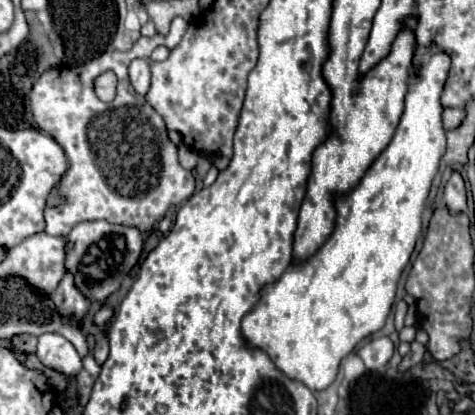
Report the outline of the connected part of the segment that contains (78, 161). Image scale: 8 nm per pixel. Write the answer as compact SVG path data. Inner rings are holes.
M177 17L173 19L167 37L141 37L127 53L105 51L97 59L77 67L53 67L37 79L31 91L33 119L39 129L49 133L63 147L69 161L65 179L59 183L59 191L67 201L59 207L45 209L47 235L61 237L77 223L95 219L135 227L141 233L147 233L171 205L185 203L193 195L195 177L179 165L177 147L169 141L161 115L145 97L135 95L127 77L127 67L133 59L149 59L159 45L175 49L187 31L187 25L189 23L183 17ZM107 69L119 79L117 97L111 103L99 101L93 91L93 79Z

